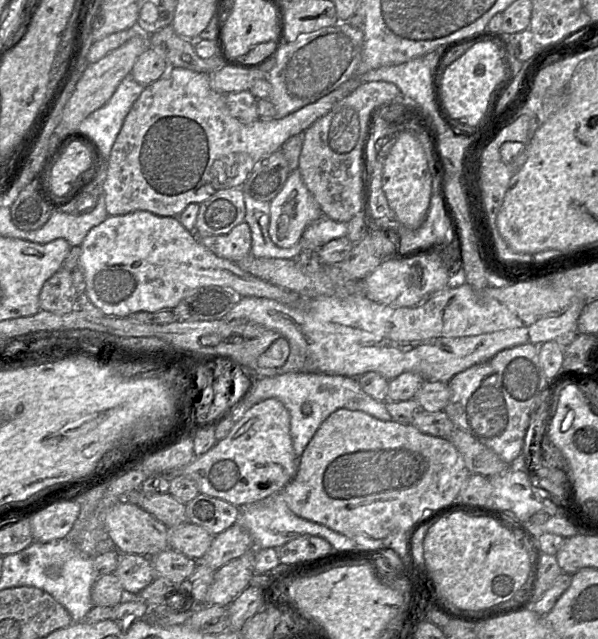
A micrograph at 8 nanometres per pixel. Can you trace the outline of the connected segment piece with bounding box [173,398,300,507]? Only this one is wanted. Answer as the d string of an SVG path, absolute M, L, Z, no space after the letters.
M266 399L235 415L237 422L224 439L173 474L183 474L193 480L200 494L245 507L281 492L295 477L300 458L293 449L290 414L279 400Z

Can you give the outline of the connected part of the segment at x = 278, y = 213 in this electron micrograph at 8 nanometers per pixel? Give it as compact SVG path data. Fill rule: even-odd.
M299 169L293 170L281 191L270 202L270 238L278 247L290 248L299 241L304 230L322 215Z

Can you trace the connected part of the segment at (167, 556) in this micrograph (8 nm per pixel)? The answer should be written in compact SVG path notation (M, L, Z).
M167 549L149 557L156 577L163 577L175 585L188 579L195 571L197 561L173 549Z

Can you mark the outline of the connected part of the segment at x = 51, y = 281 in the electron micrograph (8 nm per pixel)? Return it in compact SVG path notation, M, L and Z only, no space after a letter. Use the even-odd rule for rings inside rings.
M59 269L43 285L40 296L40 310L65 314L76 309L77 291L72 273Z

